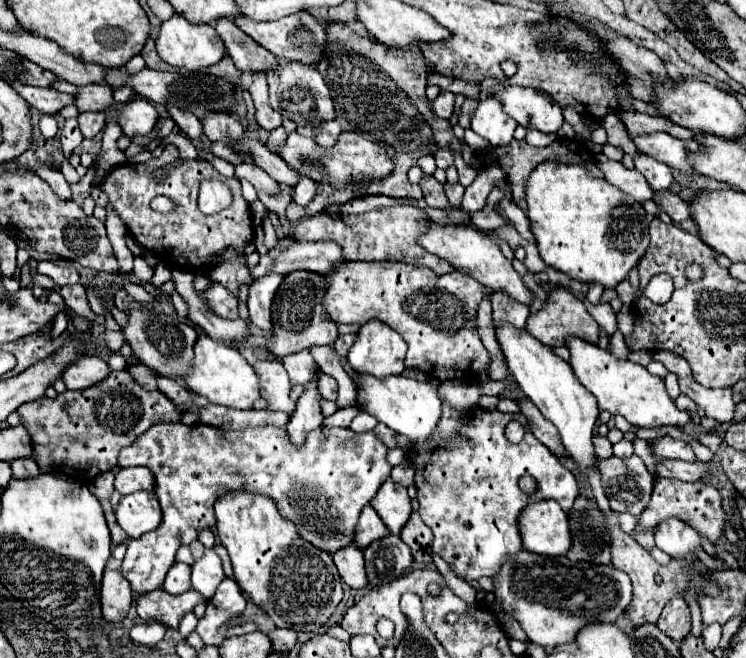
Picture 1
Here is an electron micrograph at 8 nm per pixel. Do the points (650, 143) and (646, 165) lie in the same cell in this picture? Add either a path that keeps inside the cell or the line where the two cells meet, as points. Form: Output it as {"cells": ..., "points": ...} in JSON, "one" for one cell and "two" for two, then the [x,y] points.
{"cells":"two","points":[[639,151],[649,154],[654,158],[657,158],[660,162],[667,164],[671,168]]}

